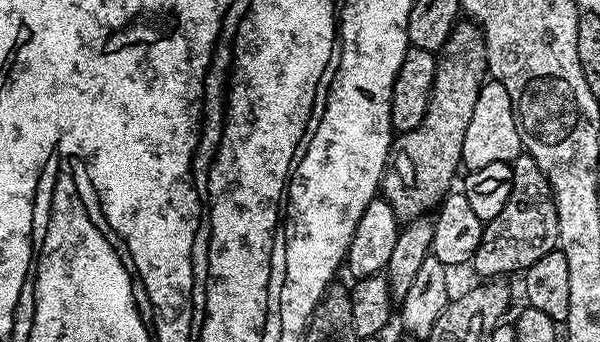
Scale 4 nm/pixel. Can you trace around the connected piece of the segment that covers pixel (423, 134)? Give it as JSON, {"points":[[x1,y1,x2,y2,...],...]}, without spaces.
{"points":[[472,22,454,24,447,42,441,47,440,52,436,53,436,57,435,82,431,86,427,114,423,122,415,126,415,130,400,133,394,139,393,147,389,149,389,165,385,168,379,189,380,195,392,206,395,214,405,222,432,213,454,187,453,175,456,174,457,168,462,167,463,134,467,134,467,122,471,122,471,110,475,110,479,90,484,86,489,70,485,34]]}

